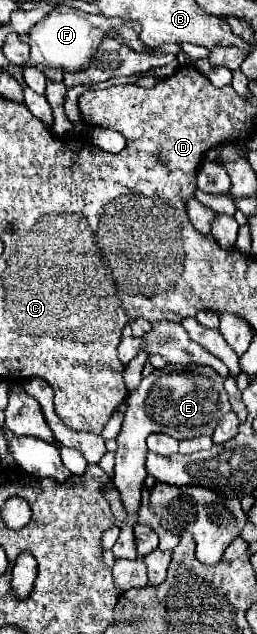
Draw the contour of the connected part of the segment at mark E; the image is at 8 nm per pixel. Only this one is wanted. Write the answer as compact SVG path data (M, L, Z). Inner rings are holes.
M165 365L163 369L155 369L149 377L145 377L141 381L141 385L135 391L131 391L127 395L127 413L123 419L123 427L117 435L117 455L115 455L115 475L113 475L113 485L117 487L117 491L121 495L121 501L123 501L125 511L127 511L127 519L121 527L121 535L119 535L117 543L111 549L115 559L137 559L139 557L137 547L135 547L133 527L137 523L137 511L141 505L141 489L143 489L143 483L147 477L147 471L145 471L145 439L151 433L169 433L179 441L181 439L193 439L199 435L213 435L215 425L227 415L229 409L231 409L231 405L229 405L227 391L223 389L223 377L215 369L205 367L205 365ZM179 371L195 371L195 383L181 379L177 375Z

